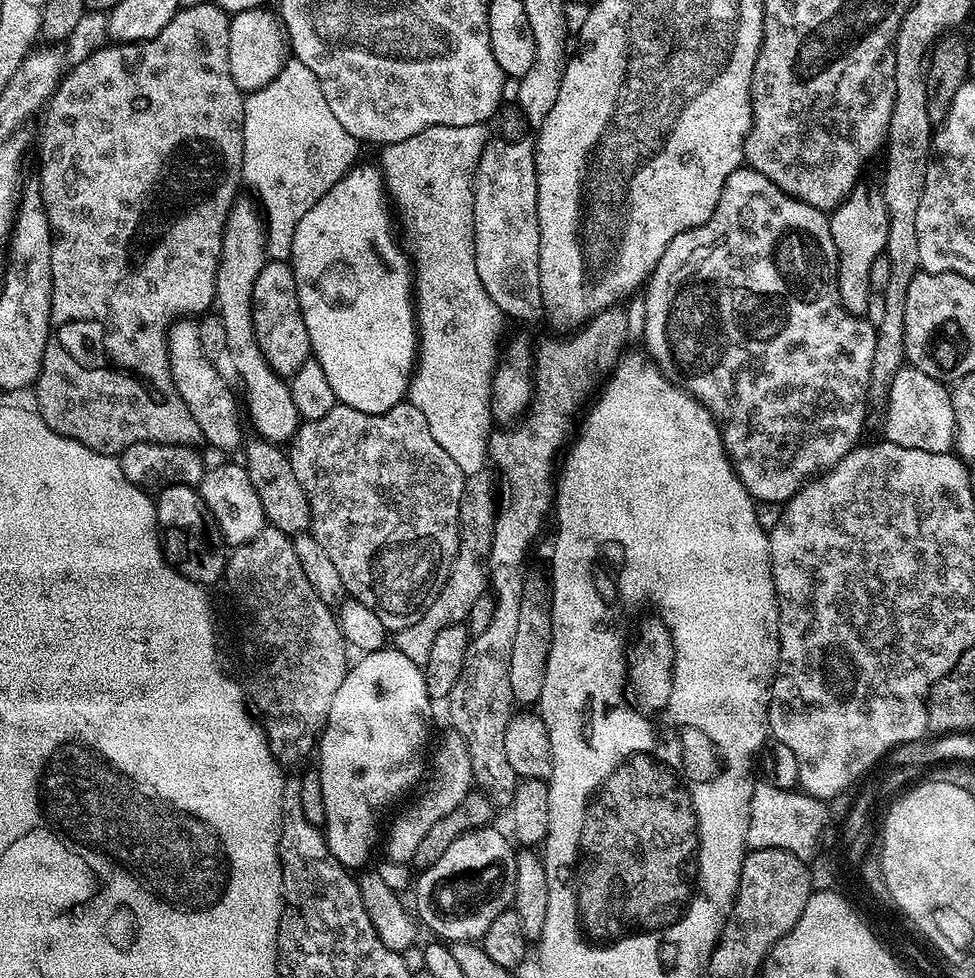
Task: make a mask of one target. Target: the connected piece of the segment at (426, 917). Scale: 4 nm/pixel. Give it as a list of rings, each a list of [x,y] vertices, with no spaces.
[[[492,827],[476,828],[472,832],[462,834],[457,840],[450,842],[446,854],[442,854],[442,858],[438,858],[434,866],[423,869],[417,875],[420,877],[416,880],[415,915],[419,923],[423,927],[425,924],[436,935],[433,937],[441,941],[479,941],[486,934],[490,922],[494,922],[494,918],[498,918],[498,914],[502,914],[507,908],[513,907],[516,898],[514,878],[516,877],[517,849],[507,835],[504,837],[498,829]]]

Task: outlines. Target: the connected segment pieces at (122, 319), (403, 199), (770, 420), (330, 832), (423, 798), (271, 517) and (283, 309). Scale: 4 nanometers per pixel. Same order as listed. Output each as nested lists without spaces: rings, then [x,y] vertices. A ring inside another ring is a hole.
[[[203,2],[200,5],[190,5],[181,7],[176,13],[176,17],[170,21],[154,38],[149,40],[139,40],[133,44],[117,44],[109,43],[107,46],[98,49],[96,52],[91,52],[89,56],[82,62],[73,65],[63,75],[56,91],[53,93],[50,100],[46,104],[48,113],[44,116],[44,133],[40,136],[40,156],[44,161],[40,164],[40,181],[38,187],[40,189],[40,197],[44,203],[44,209],[48,215],[50,222],[50,230],[52,231],[52,249],[50,250],[50,274],[52,275],[52,305],[50,306],[50,326],[48,327],[48,341],[46,342],[46,350],[42,358],[42,366],[40,367],[40,377],[36,379],[34,385],[34,393],[36,392],[35,407],[40,413],[40,417],[46,422],[46,426],[50,426],[50,430],[54,430],[58,434],[62,434],[66,438],[70,438],[74,442],[82,442],[82,446],[86,446],[90,450],[94,450],[98,454],[106,454],[107,456],[119,457],[120,453],[127,450],[130,446],[134,446],[138,442],[154,442],[155,444],[173,444],[174,446],[186,446],[187,448],[196,448],[205,443],[202,430],[198,430],[198,422],[194,422],[194,414],[190,414],[190,410],[186,406],[186,402],[182,402],[182,398],[177,394],[174,386],[174,378],[170,374],[170,366],[168,365],[168,334],[167,331],[174,317],[188,316],[192,313],[204,314],[213,307],[216,299],[216,271],[220,265],[220,251],[222,250],[222,238],[224,237],[224,226],[229,210],[238,199],[236,191],[242,188],[242,177],[244,175],[244,98],[245,93],[235,85],[233,75],[230,72],[230,54],[227,47],[230,44],[230,16],[229,13],[219,8],[213,2]]]
[[[429,124],[418,134],[414,134],[410,138],[402,138],[402,142],[394,142],[393,144],[385,144],[379,149],[380,160],[378,159],[378,167],[380,169],[380,175],[384,178],[384,187],[386,189],[387,199],[390,201],[391,207],[394,209],[395,215],[398,217],[398,224],[404,227],[404,240],[402,236],[402,244],[406,249],[407,255],[410,257],[410,263],[414,273],[414,311],[416,313],[416,331],[418,333],[418,351],[416,354],[416,363],[414,365],[414,371],[412,378],[408,386],[406,393],[407,399],[418,410],[422,410],[422,415],[425,416],[427,424],[430,426],[430,434],[434,434],[434,438],[438,441],[438,446],[442,446],[442,450],[446,450],[446,454],[450,454],[450,458],[454,458],[454,462],[458,462],[458,466],[464,471],[465,477],[472,476],[475,472],[485,471],[486,465],[489,463],[490,457],[488,455],[488,438],[494,431],[494,419],[491,412],[491,396],[492,396],[492,378],[493,372],[498,365],[498,348],[496,352],[496,343],[500,340],[500,320],[502,320],[502,313],[500,308],[491,300],[490,294],[487,293],[486,287],[483,286],[482,280],[478,276],[478,268],[475,265],[475,186],[476,180],[476,168],[479,166],[479,160],[482,159],[484,149],[490,143],[490,137],[488,137],[488,130],[490,130],[488,124],[475,124],[474,126],[438,126],[437,124]]]
[[[741,166],[738,170],[734,170],[734,174],[730,174],[730,178],[726,178],[726,186],[722,186],[722,198],[718,198],[718,206],[714,206],[714,214],[710,214],[707,222],[702,226],[691,228],[682,234],[678,234],[678,238],[674,238],[674,242],[670,242],[670,246],[666,246],[666,257],[674,258],[674,256],[680,257],[669,268],[669,261],[667,259],[660,260],[652,275],[648,278],[646,291],[643,293],[645,300],[643,347],[648,347],[646,349],[647,355],[650,357],[652,363],[656,365],[656,369],[666,379],[690,393],[699,404],[706,406],[708,413],[715,418],[716,423],[720,426],[720,437],[724,443],[724,451],[728,453],[728,461],[732,463],[732,469],[735,470],[736,477],[742,482],[742,486],[746,491],[752,495],[752,499],[757,502],[774,502],[775,504],[783,505],[785,502],[791,500],[792,495],[799,488],[804,487],[809,480],[813,479],[817,474],[832,468],[848,452],[852,451],[853,448],[861,443],[862,437],[860,435],[864,432],[864,419],[868,416],[868,392],[870,393],[870,389],[872,388],[872,367],[874,366],[874,342],[876,341],[877,325],[872,324],[865,317],[850,315],[846,310],[846,306],[842,306],[842,298],[838,294],[838,254],[834,250],[834,238],[830,238],[828,216],[806,202],[796,200],[793,196],[787,196],[778,186],[774,186],[774,182],[770,182],[770,178],[758,174],[747,166]]]
[[[385,646],[379,648],[377,652],[369,652],[359,657],[360,661],[353,663],[348,669],[348,673],[344,675],[342,686],[338,686],[338,694],[334,694],[334,702],[330,702],[330,710],[328,711],[328,721],[325,722],[322,731],[319,733],[320,740],[320,765],[318,771],[320,781],[322,782],[322,803],[326,805],[326,818],[322,825],[322,831],[325,840],[328,841],[328,849],[330,854],[334,854],[334,858],[338,858],[338,862],[342,867],[349,870],[360,870],[365,867],[364,864],[372,856],[372,851],[377,851],[378,840],[376,844],[376,823],[380,820],[380,815],[415,782],[420,776],[420,771],[425,771],[426,764],[420,760],[408,760],[424,743],[428,740],[428,715],[434,708],[434,701],[428,697],[426,690],[426,682],[424,681],[424,669],[421,665],[416,664],[410,658],[406,658],[406,654],[397,650],[395,647]]]
[[[449,730],[444,736],[444,741],[436,748],[436,753],[430,760],[430,772],[432,777],[428,780],[428,789],[413,802],[409,808],[404,808],[392,820],[388,828],[388,841],[383,841],[382,852],[389,856],[396,864],[407,865],[414,858],[414,850],[418,850],[418,842],[422,842],[429,830],[439,820],[446,818],[452,810],[458,810],[458,806],[473,791],[471,754],[468,752],[468,743],[460,732]]]
[[[255,438],[243,449],[242,463],[250,474],[250,482],[254,482],[254,490],[258,494],[258,502],[262,502],[264,519],[271,527],[289,534],[304,534],[312,523],[310,502],[302,490],[298,478],[294,478],[294,470],[288,461],[287,451],[281,445],[271,444],[263,438]]]
[[[269,260],[262,274],[254,282],[252,322],[258,346],[277,375],[291,378],[298,374],[302,362],[312,356],[310,334],[306,334],[306,322],[302,318],[302,306],[298,302],[298,290],[294,270],[288,260]]]

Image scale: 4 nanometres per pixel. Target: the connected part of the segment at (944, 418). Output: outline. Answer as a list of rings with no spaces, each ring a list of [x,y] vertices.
[[[903,366],[892,375],[886,389],[888,401],[884,404],[884,436],[889,444],[906,446],[914,450],[930,450],[930,454],[952,452],[956,443],[956,405],[949,385],[942,380],[930,378],[930,374],[922,374],[922,370],[911,366]]]

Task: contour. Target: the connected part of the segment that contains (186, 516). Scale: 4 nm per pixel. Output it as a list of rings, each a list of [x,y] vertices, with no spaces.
[[[175,484],[159,489],[154,503],[160,547],[164,549],[168,565],[195,584],[209,586],[221,583],[229,553],[224,536],[218,530],[218,522],[214,522],[214,514],[210,514],[206,502],[202,502],[199,491],[190,484]]]

